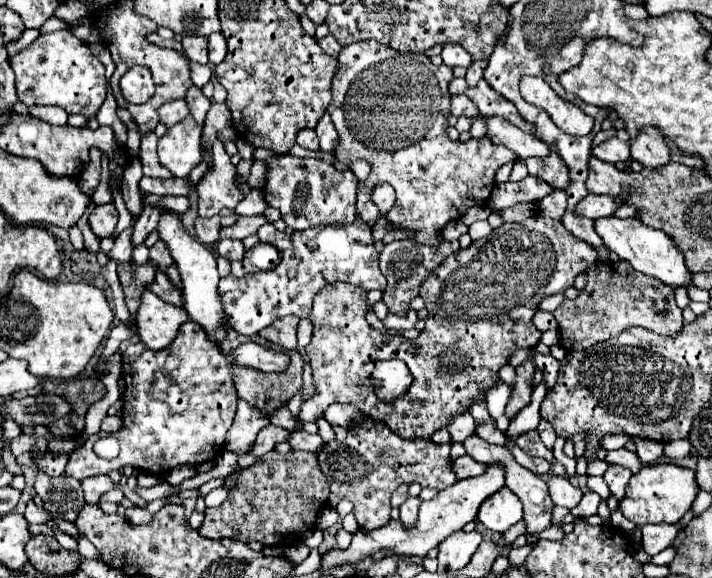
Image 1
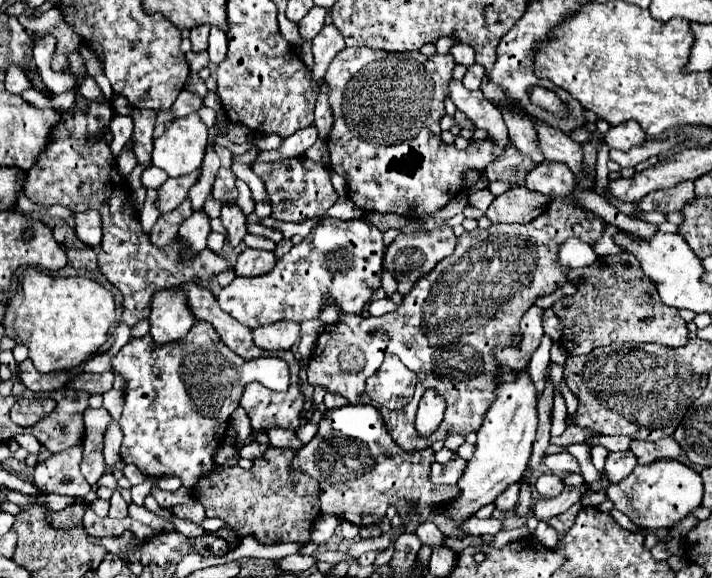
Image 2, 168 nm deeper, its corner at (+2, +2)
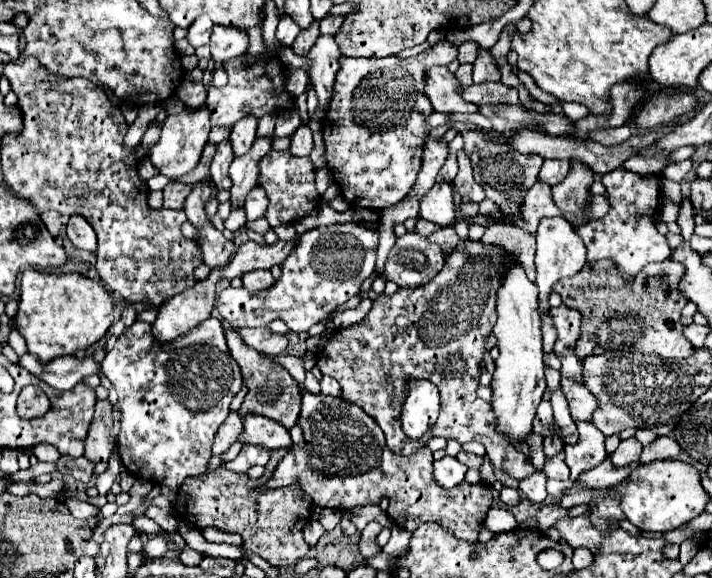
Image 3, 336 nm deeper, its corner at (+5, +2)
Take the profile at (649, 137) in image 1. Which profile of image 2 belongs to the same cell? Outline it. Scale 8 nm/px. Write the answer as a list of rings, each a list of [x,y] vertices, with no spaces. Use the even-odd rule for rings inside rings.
[[[627,120],[625,124],[617,124],[607,130],[605,142],[609,148],[629,150],[631,146],[641,146],[645,142],[645,132],[635,120]]]

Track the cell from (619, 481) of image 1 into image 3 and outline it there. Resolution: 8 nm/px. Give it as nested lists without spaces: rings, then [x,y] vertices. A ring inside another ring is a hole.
[[[628,438],[628,440],[620,442],[620,446],[616,448],[614,454],[610,454],[610,460],[616,468],[624,468],[624,466],[638,462],[640,452],[642,452],[642,444],[636,438]]]

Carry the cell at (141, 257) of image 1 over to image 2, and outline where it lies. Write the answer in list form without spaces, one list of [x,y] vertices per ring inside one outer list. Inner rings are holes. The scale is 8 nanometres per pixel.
[[[149,188],[147,190],[147,198],[145,198],[145,204],[143,204],[143,210],[139,214],[139,220],[141,220],[141,226],[145,232],[149,232],[155,224],[155,220],[159,218],[159,212],[157,212],[157,190],[155,188]]]

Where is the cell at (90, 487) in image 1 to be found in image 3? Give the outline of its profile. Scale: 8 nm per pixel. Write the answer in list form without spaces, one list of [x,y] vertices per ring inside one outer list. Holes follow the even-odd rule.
[[[108,400],[96,402],[96,412],[88,428],[84,458],[90,462],[106,462],[114,450],[112,438],[112,404]]]

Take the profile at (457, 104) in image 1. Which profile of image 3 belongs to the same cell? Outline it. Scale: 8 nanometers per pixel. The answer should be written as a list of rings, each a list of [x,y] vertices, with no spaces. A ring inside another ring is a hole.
[[[476,130],[462,132],[462,138],[464,138],[464,150],[472,160],[474,180],[484,188],[486,196],[494,200],[504,212],[518,212],[518,200],[522,200],[530,184],[536,182],[538,168],[542,166],[544,158],[538,154],[516,152],[516,148],[512,148],[510,144],[494,144],[482,132]]]

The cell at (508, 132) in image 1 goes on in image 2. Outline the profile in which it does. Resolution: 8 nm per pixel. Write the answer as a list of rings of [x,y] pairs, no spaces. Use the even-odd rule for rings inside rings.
[[[459,80],[449,82],[449,98],[453,104],[475,122],[475,128],[483,128],[489,132],[489,138],[497,146],[505,146],[509,136],[505,128],[505,120],[501,112],[483,96],[481,90],[467,90]]]

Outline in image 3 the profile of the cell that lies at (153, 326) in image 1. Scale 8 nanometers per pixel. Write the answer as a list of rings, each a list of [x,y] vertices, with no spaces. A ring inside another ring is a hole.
[[[220,268],[212,270],[206,280],[198,280],[194,288],[188,288],[186,292],[180,292],[178,296],[172,296],[170,300],[166,300],[166,304],[162,304],[158,318],[152,324],[152,334],[160,344],[182,336],[190,328],[210,318],[216,298],[214,286],[220,280],[218,276]]]

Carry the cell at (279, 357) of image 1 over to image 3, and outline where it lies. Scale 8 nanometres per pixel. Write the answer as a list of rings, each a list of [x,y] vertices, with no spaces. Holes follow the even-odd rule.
[[[208,318],[170,344],[158,344],[152,340],[150,324],[134,322],[116,338],[116,346],[106,354],[100,370],[110,378],[118,392],[118,404],[122,410],[118,452],[122,464],[136,478],[166,486],[176,492],[186,478],[202,478],[208,474],[208,460],[212,456],[216,430],[230,414],[230,402],[244,384],[242,372],[226,346],[220,320]]]

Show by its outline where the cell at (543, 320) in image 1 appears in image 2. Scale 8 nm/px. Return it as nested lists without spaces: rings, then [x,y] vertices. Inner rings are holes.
[[[547,308],[543,312],[543,328],[545,328],[545,334],[549,334],[553,342],[561,340],[561,336],[563,336],[563,332],[561,332],[561,320],[557,318],[557,314],[551,308]]]

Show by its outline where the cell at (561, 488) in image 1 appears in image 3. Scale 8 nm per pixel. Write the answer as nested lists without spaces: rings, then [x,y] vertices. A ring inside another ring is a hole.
[[[532,474],[526,480],[520,480],[520,492],[532,500],[532,502],[544,502],[548,492],[546,492],[546,476],[544,474]]]

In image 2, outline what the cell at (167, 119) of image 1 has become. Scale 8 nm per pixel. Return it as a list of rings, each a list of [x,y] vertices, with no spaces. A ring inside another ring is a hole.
[[[183,90],[183,92],[177,96],[171,112],[175,114],[175,118],[181,118],[181,116],[187,116],[187,114],[191,114],[191,112],[197,112],[201,106],[203,106],[201,96],[197,96],[197,94],[189,92],[189,90]]]

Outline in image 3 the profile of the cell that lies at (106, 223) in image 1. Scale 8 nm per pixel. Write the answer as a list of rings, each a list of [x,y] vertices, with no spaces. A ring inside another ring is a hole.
[[[78,214],[70,216],[66,224],[66,234],[76,248],[88,250],[88,252],[96,250],[96,232],[92,230],[92,226],[84,216],[78,216]]]

